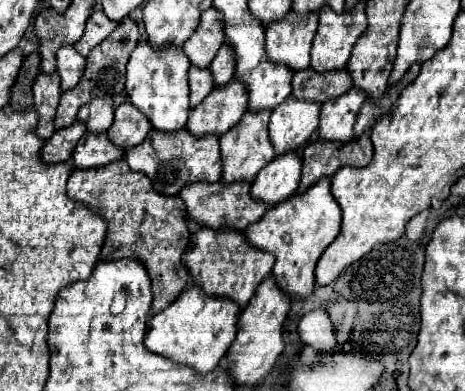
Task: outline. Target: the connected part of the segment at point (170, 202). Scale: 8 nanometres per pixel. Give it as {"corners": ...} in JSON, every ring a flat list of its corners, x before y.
{"corners":[[125,159,113,161,93,169,75,169,67,183,67,195,73,201,81,201,107,221,109,233,101,249,101,261,115,261,123,257,135,257,145,263,153,287,151,315,171,305,177,295,191,283,191,275,181,261,181,255,189,243,185,203,173,195,159,195,153,189,151,179,133,171]]}

